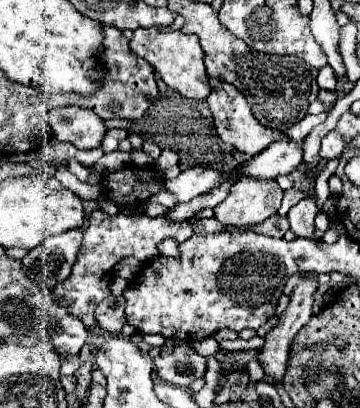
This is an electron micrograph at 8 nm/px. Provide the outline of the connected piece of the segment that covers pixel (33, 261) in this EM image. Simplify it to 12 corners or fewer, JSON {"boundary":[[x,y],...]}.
{"boundary":[[82,229],[52,235],[22,259],[54,289],[72,273]]}

